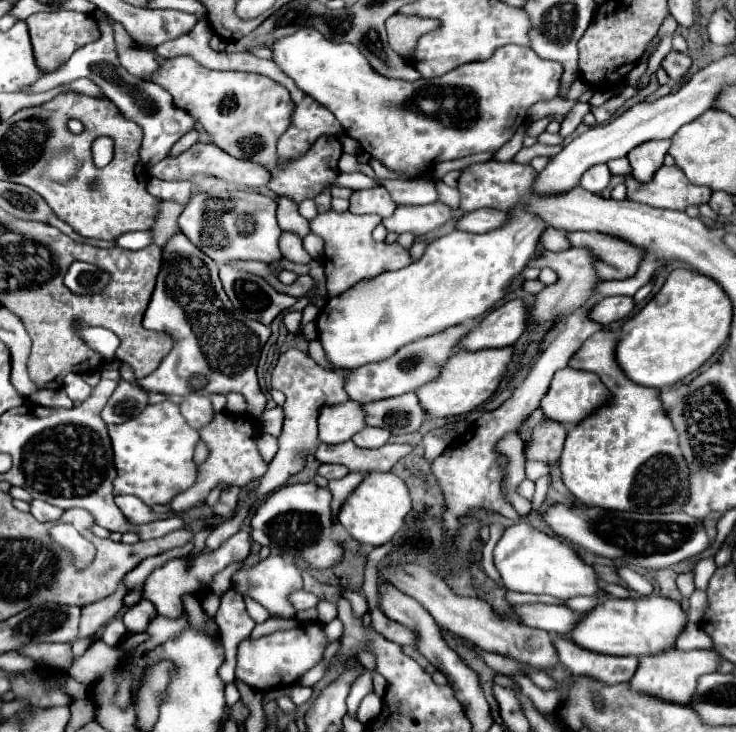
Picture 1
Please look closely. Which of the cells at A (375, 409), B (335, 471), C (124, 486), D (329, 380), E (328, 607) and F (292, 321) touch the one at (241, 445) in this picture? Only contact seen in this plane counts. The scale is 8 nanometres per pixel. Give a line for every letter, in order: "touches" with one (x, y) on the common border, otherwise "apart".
A: apart
B: apart
C: touches (186, 488)
D: touches (264, 472)
E: apart
F: apart

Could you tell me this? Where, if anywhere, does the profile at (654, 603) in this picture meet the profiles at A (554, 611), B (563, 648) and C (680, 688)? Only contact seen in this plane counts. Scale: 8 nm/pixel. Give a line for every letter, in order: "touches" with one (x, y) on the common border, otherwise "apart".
A: touches (576, 624)
B: touches (597, 651)
C: touches (657, 653)

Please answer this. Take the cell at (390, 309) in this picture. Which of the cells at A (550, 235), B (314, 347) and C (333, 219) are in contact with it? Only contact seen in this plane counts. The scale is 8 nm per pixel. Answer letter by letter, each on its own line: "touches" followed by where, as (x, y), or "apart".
A: touches (540, 234)
B: touches (326, 355)
C: touches (369, 277)

